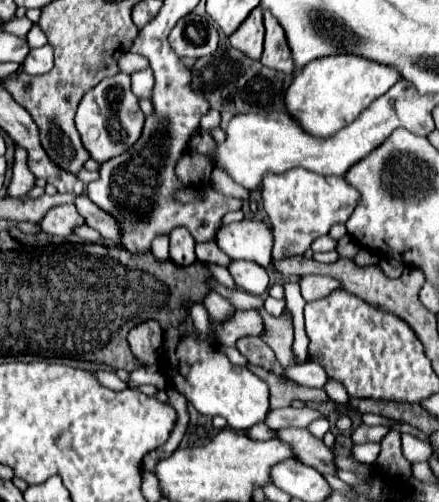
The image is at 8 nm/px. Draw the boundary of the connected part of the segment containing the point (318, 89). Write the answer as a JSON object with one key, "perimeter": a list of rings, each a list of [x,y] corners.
{"perimeter":[[[322,56],[306,64],[300,74],[294,76],[286,92],[286,106],[288,112],[298,118],[302,128],[312,136],[332,136],[346,124],[354,122],[362,114],[362,110],[366,110],[376,98],[386,94],[400,78],[402,76],[394,66],[378,64],[362,56]]]}

